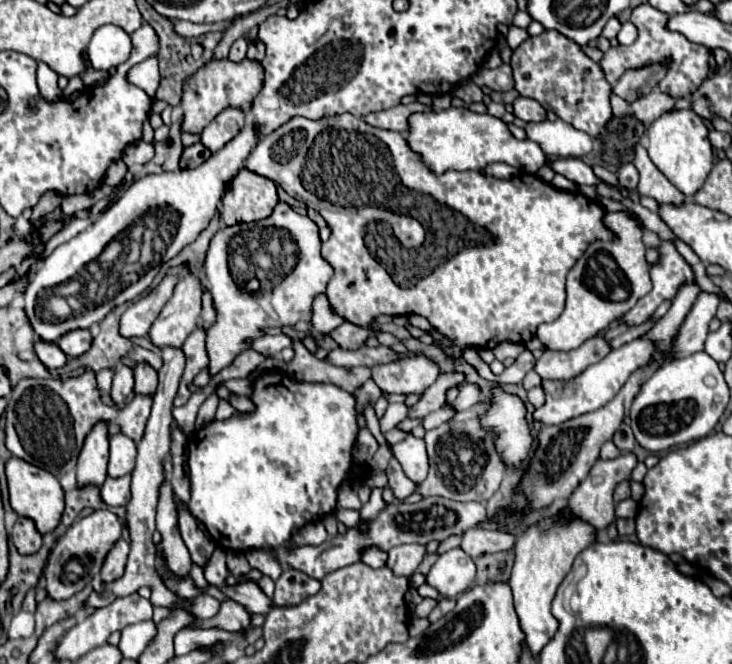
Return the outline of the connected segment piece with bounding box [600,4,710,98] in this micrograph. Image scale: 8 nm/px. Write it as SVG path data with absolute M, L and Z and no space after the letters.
M640 4L632 10L630 22L638 28L638 40L630 46L618 46L606 50L604 60L600 62L612 86L616 84L622 72L630 68L642 68L642 64L658 64L658 60L666 60L666 64L670 64L666 76L660 80L660 90L676 98L690 98L690 94L702 84L702 80L708 78L710 50L702 48L702 44L690 44L690 40L686 40L686 36L678 36L678 32L670 32L666 28L666 20L670 20L670 14L660 12L650 4Z

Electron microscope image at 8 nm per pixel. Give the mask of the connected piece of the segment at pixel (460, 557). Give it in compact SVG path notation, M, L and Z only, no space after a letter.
M454 548L438 556L436 564L430 568L426 576L426 582L434 586L440 594L456 598L458 594L470 588L474 576L476 576L474 560L462 548Z

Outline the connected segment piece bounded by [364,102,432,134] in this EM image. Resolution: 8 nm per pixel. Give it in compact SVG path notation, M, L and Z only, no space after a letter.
M414 102L414 104L398 104L398 106L394 106L394 108L368 114L364 120L366 120L370 126L378 126L378 128L396 130L396 132L400 132L400 134L406 134L406 132L410 130L408 118L410 118L414 112L432 112L432 108L430 108L430 106L424 106L424 104L420 104L420 102Z

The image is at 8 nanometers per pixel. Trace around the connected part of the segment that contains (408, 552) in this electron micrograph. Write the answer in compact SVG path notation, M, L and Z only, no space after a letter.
M402 544L388 552L388 568L392 568L398 576L410 576L426 554L426 546L422 544Z

